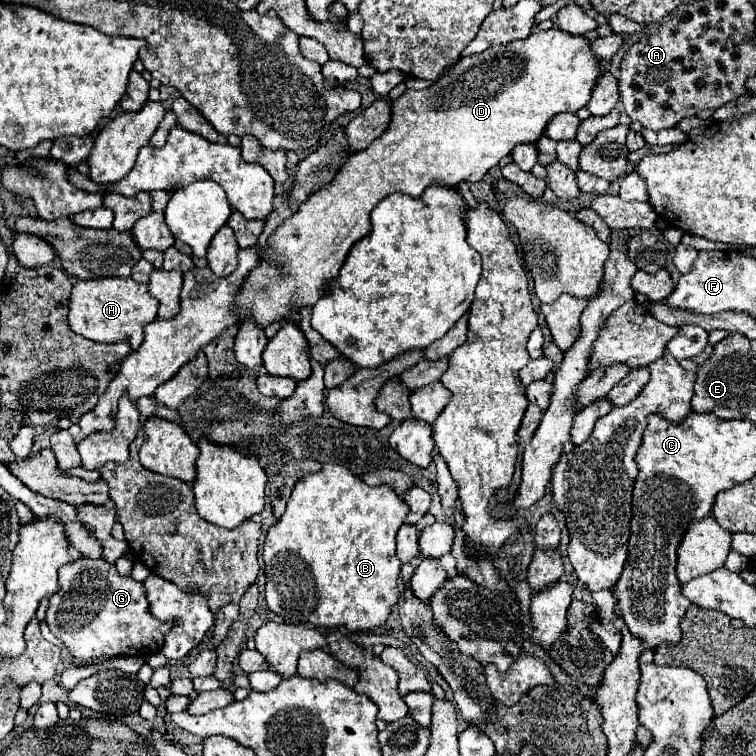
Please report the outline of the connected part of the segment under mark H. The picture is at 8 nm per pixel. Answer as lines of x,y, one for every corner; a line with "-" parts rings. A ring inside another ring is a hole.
103,277
103,279
77,279
69,297
69,327
97,343
131,341
137,349
143,343
143,327
157,317
159,301
151,297
145,283
137,283
133,277

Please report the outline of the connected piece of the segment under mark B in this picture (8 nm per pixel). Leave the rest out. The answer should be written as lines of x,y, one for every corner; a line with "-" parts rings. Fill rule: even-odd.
323,465
321,471
305,475
295,483
283,517
267,531
265,601
269,609
287,623
311,623
315,627
373,629
387,621
399,601
401,563
395,553
395,535
409,513
407,503
391,487
369,487
343,465

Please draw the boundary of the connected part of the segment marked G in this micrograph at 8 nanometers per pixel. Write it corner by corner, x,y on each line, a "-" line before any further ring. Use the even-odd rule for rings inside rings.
79,557
59,569
59,585
61,589
51,597
45,621
51,633
61,639
69,653
79,661
93,663
119,655
143,657
161,651
171,623
159,623
159,619
153,619
141,581
135,581
131,575
119,575
115,565
107,563
103,557

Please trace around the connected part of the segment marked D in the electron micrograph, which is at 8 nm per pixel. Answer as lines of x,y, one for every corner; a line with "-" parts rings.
551,27
547,31
533,31
523,41
495,45
479,55
463,57
451,73
441,75
429,89
407,89
391,103
393,117
387,131
367,149
351,155
335,181
311,195
311,199
307,199
307,203
303,203
295,215
285,219
275,235
269,237
267,249
261,249
261,265
249,273
243,291
237,297
241,321
253,315
261,327
267,327
273,321
289,317
291,307
299,311
301,307
315,305
325,287
323,283
337,277
353,243
371,231
369,215
381,199
395,191
417,199
423,189
433,183
455,187
461,181
481,181
483,175
509,155
515,145
537,141
553,115
575,113
585,107
599,75
601,63
591,53
591,41

